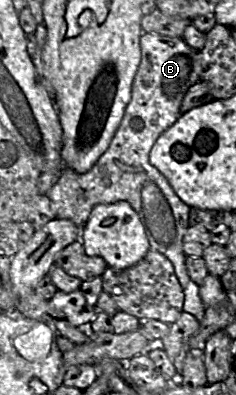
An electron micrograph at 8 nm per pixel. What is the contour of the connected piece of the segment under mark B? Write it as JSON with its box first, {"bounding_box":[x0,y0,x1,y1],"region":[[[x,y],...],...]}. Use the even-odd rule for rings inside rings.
{"bounding_box":[45,32,206,322],"region":[[[143,32],[143,34],[141,35],[140,38],[140,47],[141,47],[141,62],[139,65],[139,68],[137,70],[137,73],[135,75],[133,84],[132,84],[132,90],[131,90],[131,100],[129,102],[129,104],[127,105],[125,112],[124,112],[124,116],[122,118],[122,121],[108,147],[108,149],[105,151],[105,153],[98,159],[98,161],[96,162],[96,164],[91,168],[91,170],[89,170],[87,173],[84,174],[79,174],[76,173],[75,171],[71,170],[71,169],[66,169],[64,168],[58,177],[58,180],[56,181],[56,183],[48,190],[48,192],[45,194],[48,196],[50,203],[51,203],[51,208],[55,214],[55,219],[68,219],[71,220],[76,226],[78,226],[80,229],[82,229],[82,227],[86,224],[90,213],[92,211],[92,209],[98,205],[98,204],[111,204],[111,203],[115,203],[117,201],[127,201],[128,203],[130,203],[130,205],[132,206],[132,208],[136,211],[136,213],[138,214],[138,217],[140,218],[142,225],[144,227],[146,236],[148,238],[149,241],[149,245],[150,245],[150,249],[157,251],[161,254],[163,254],[164,256],[166,256],[170,262],[172,263],[176,276],[183,288],[184,291],[184,303],[183,303],[183,312],[192,314],[193,316],[195,316],[195,318],[200,322],[205,315],[205,309],[206,306],[203,303],[200,294],[199,294],[199,285],[197,285],[196,283],[194,283],[187,272],[186,269],[186,265],[185,265],[185,259],[186,259],[186,255],[184,253],[183,250],[183,238],[184,235],[187,231],[187,229],[189,228],[190,224],[189,224],[189,213],[190,213],[190,208],[186,203],[184,203],[179,197],[178,195],[175,193],[175,191],[173,190],[173,188],[171,187],[171,185],[169,184],[168,180],[165,178],[165,176],[157,169],[155,168],[149,161],[149,157],[150,157],[150,152],[151,149],[153,148],[155,142],[157,141],[157,139],[160,137],[160,135],[165,132],[167,129],[169,129],[173,124],[175,124],[175,122],[177,122],[177,120],[180,118],[181,116],[181,112],[180,112],[180,107],[181,107],[181,103],[182,100],[184,98],[184,96],[186,95],[186,93],[188,92],[189,88],[192,87],[194,84],[196,84],[197,82],[199,82],[201,80],[202,77],[202,58],[201,58],[201,53],[198,50],[193,49],[192,47],[190,47],[189,45],[187,45],[187,43],[179,37],[168,37],[168,36],[163,36],[163,35],[159,35],[156,33],[146,33]]]}

